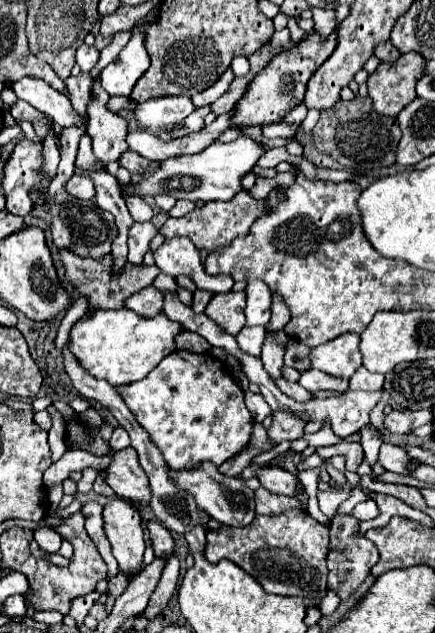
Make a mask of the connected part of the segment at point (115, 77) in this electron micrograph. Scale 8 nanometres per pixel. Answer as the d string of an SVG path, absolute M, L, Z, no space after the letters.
M134 27L130 43L120 51L118 59L112 61L100 73L100 85L110 95L128 97L132 93L134 83L146 73L148 67L150 67L150 57L144 49L144 35L138 31L138 27Z

